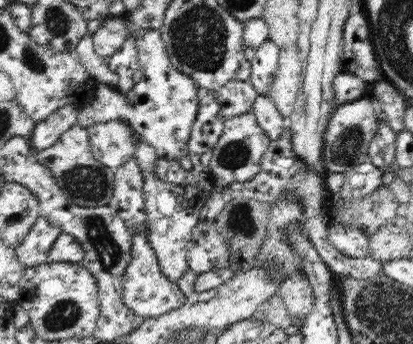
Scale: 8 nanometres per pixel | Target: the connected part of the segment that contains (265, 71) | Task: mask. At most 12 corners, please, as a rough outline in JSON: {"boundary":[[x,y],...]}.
{"boundary":[[268,38],[251,61],[249,82],[259,95],[270,89],[279,45]]}

